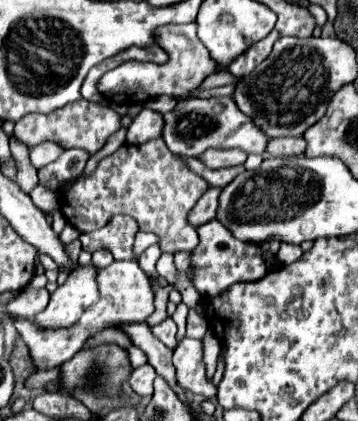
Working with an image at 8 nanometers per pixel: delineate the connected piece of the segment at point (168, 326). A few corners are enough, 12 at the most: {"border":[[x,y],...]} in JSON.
{"border":[[166,319],[152,333],[170,349],[176,349],[176,323]]}

